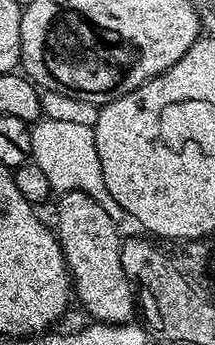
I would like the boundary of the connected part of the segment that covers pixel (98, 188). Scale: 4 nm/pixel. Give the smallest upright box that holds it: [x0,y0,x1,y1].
[29,120,143,239]

